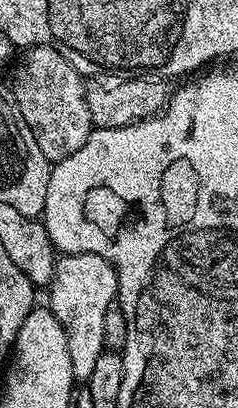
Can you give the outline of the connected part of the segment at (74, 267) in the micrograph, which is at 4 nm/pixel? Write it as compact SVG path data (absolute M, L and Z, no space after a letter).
M70 252L57 259L52 282L47 289L47 292L49 291L48 304L52 307L53 318L60 323L60 328L64 331L64 348L68 351L68 368L72 371L72 376L76 382L87 382L94 370L94 365L98 363L98 358L106 350L102 338L106 310L117 299L117 286L116 268L110 262L106 262L106 258L102 258L98 254L74 254Z

